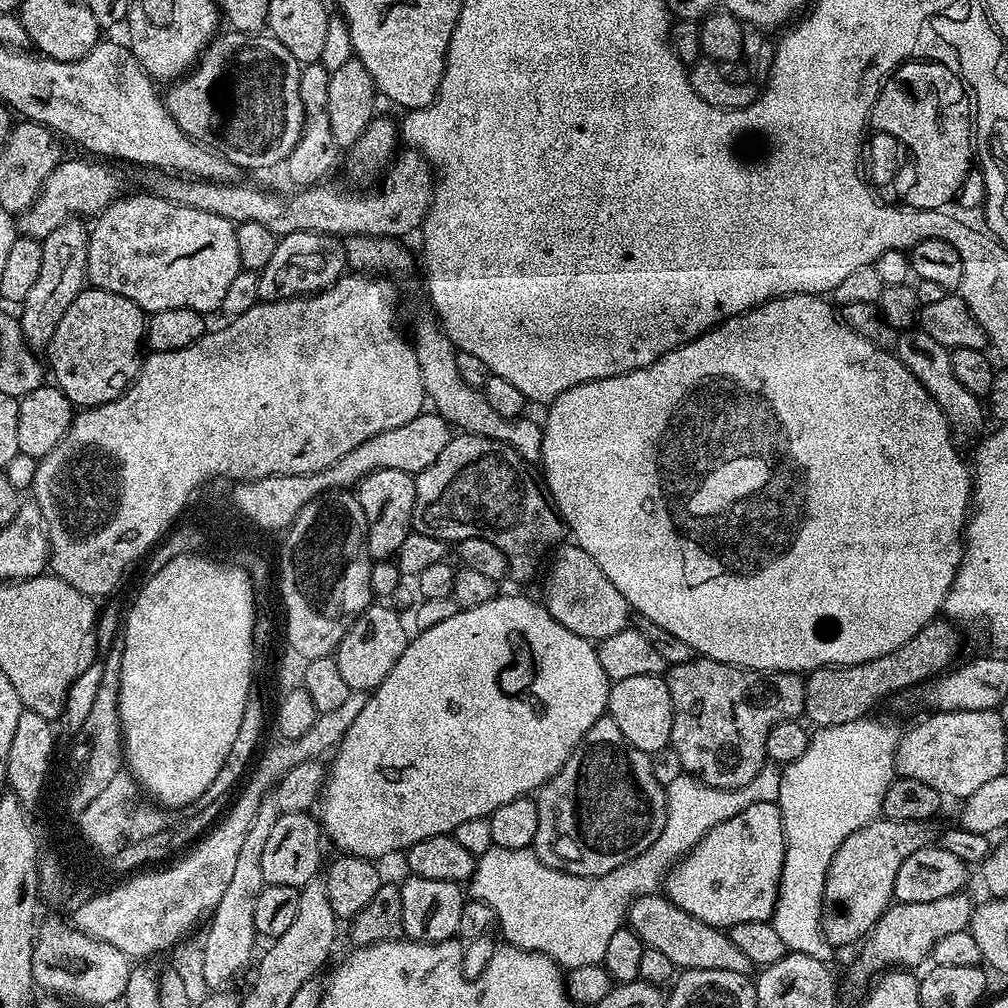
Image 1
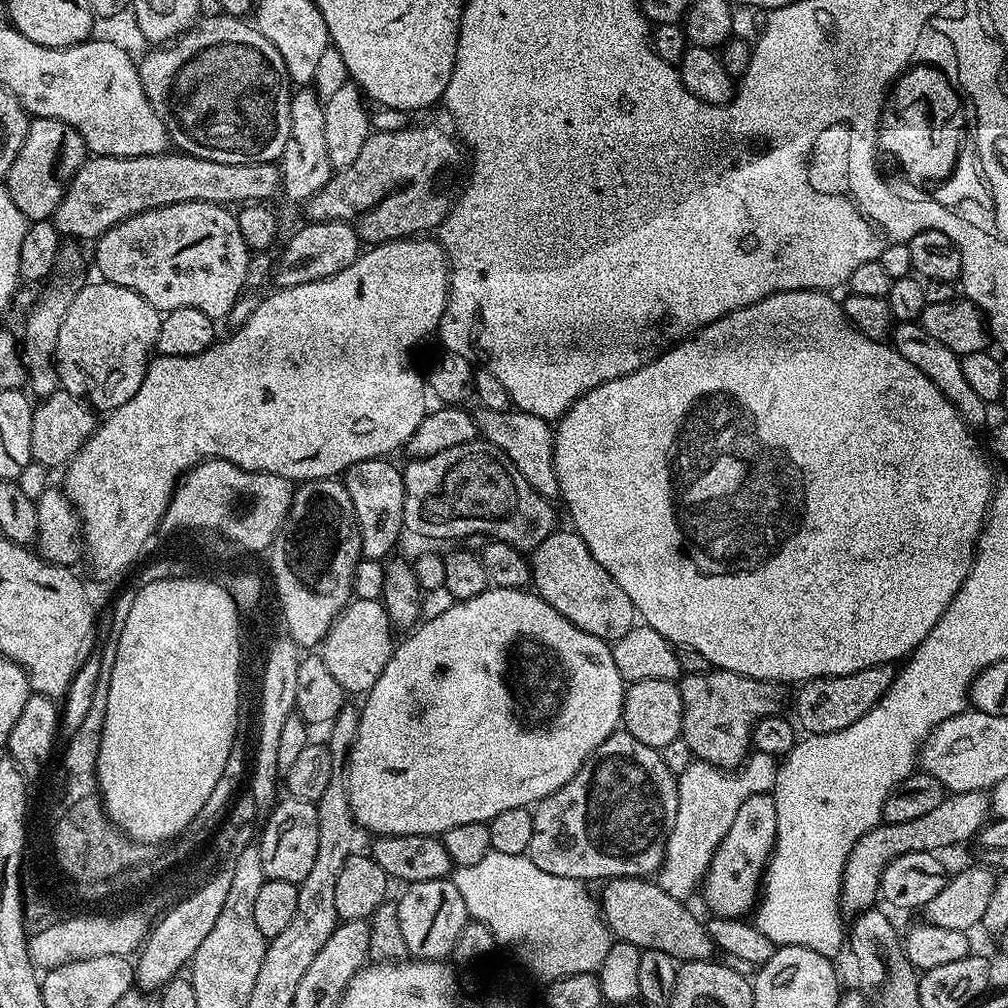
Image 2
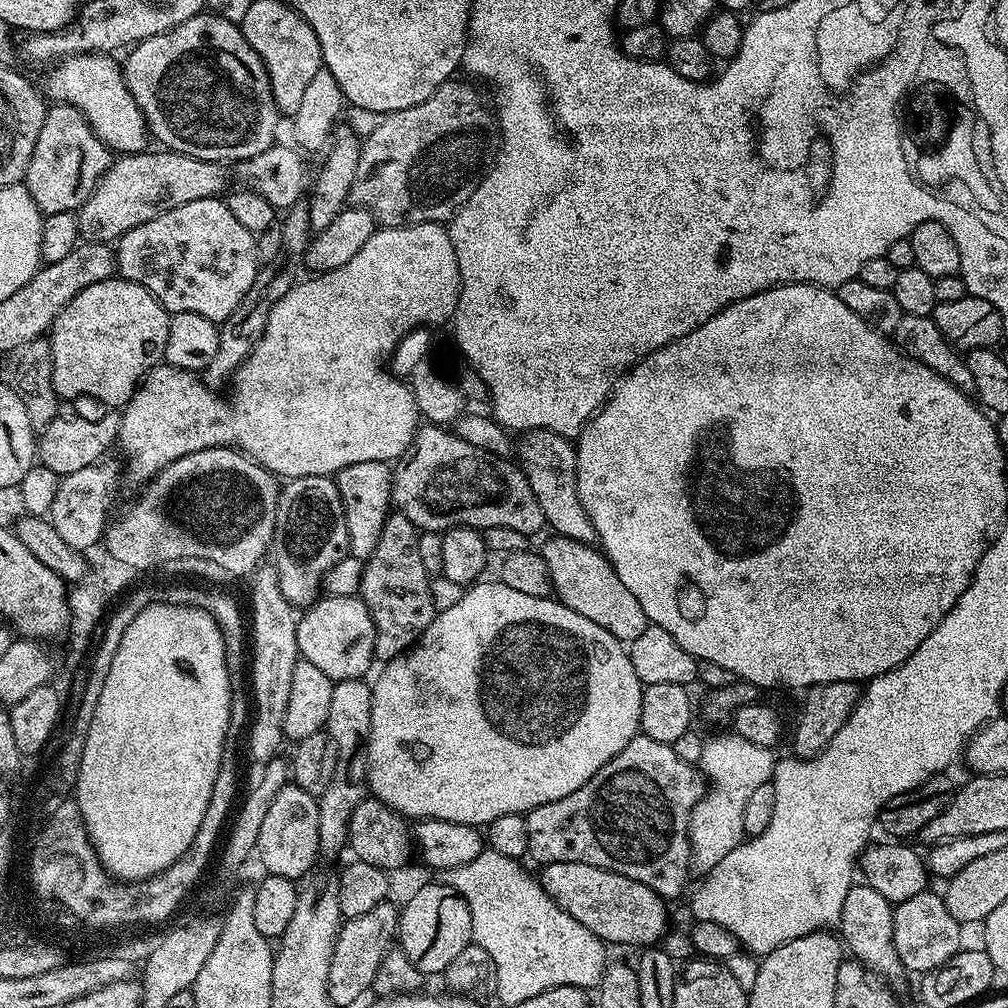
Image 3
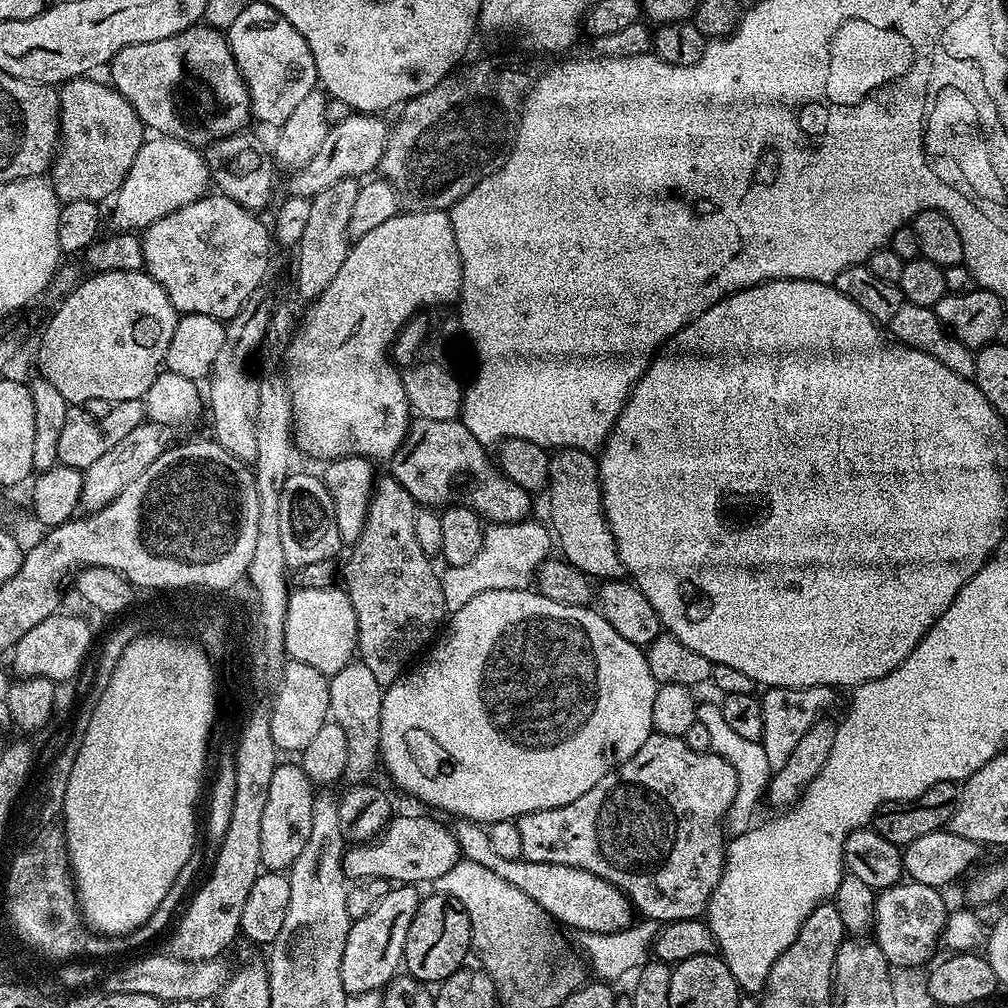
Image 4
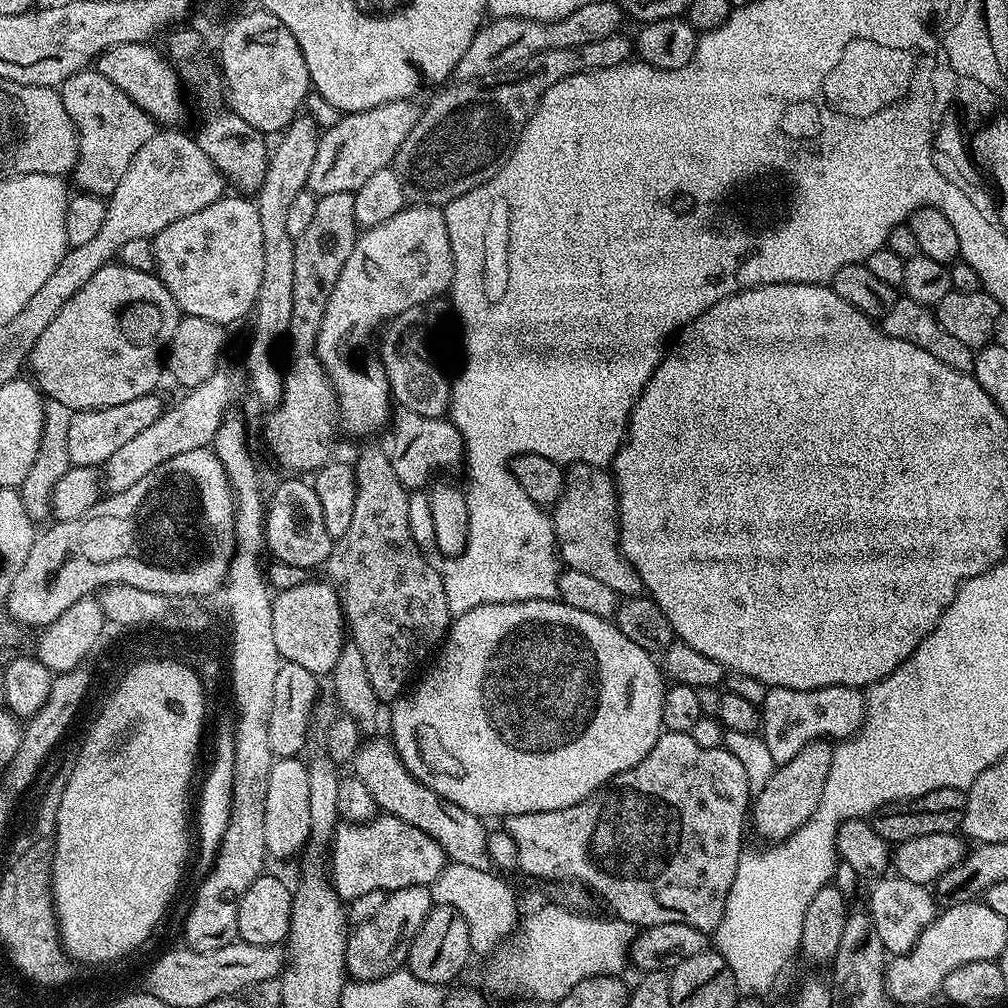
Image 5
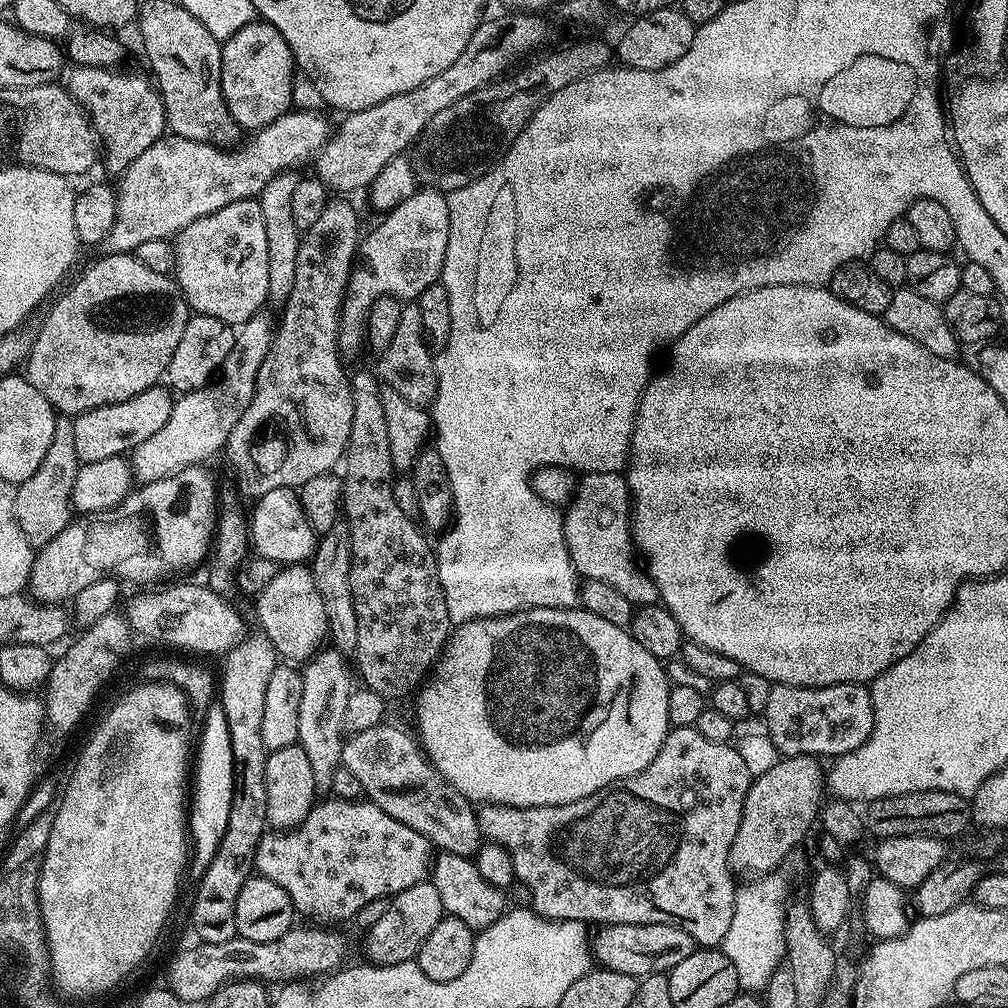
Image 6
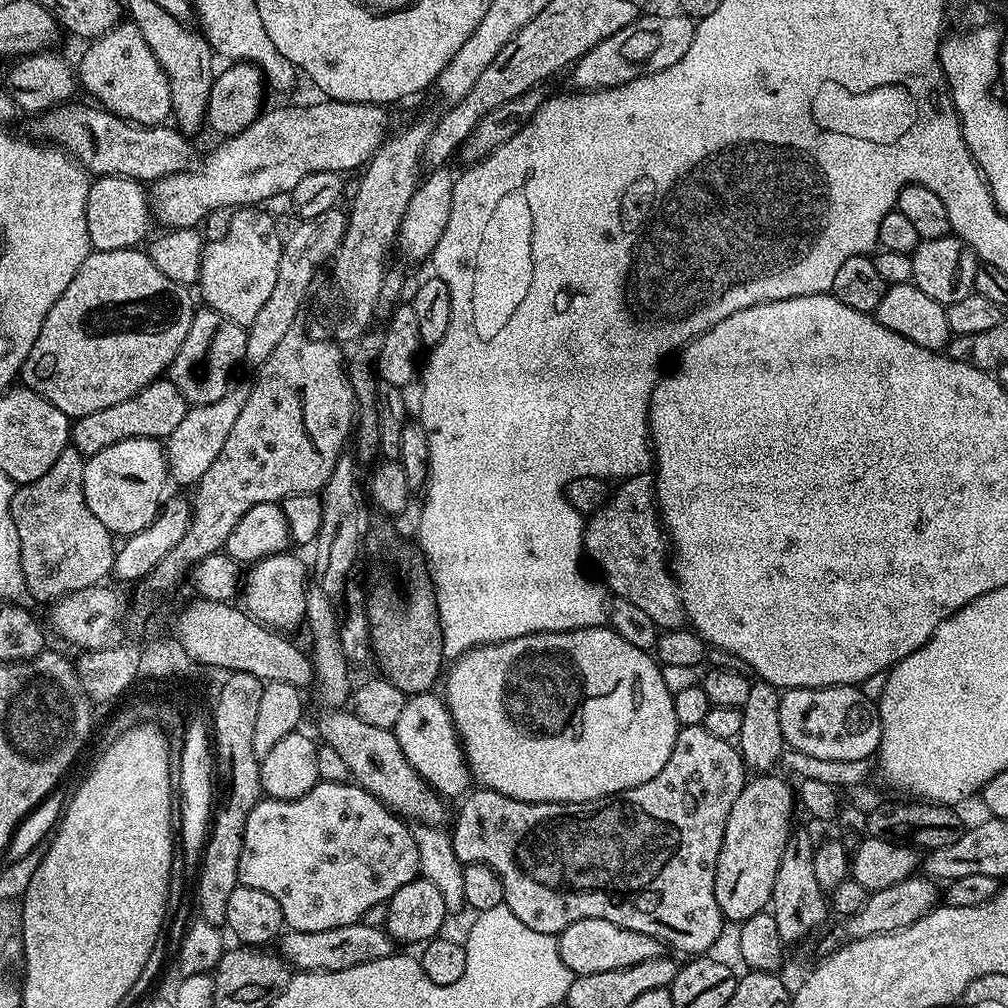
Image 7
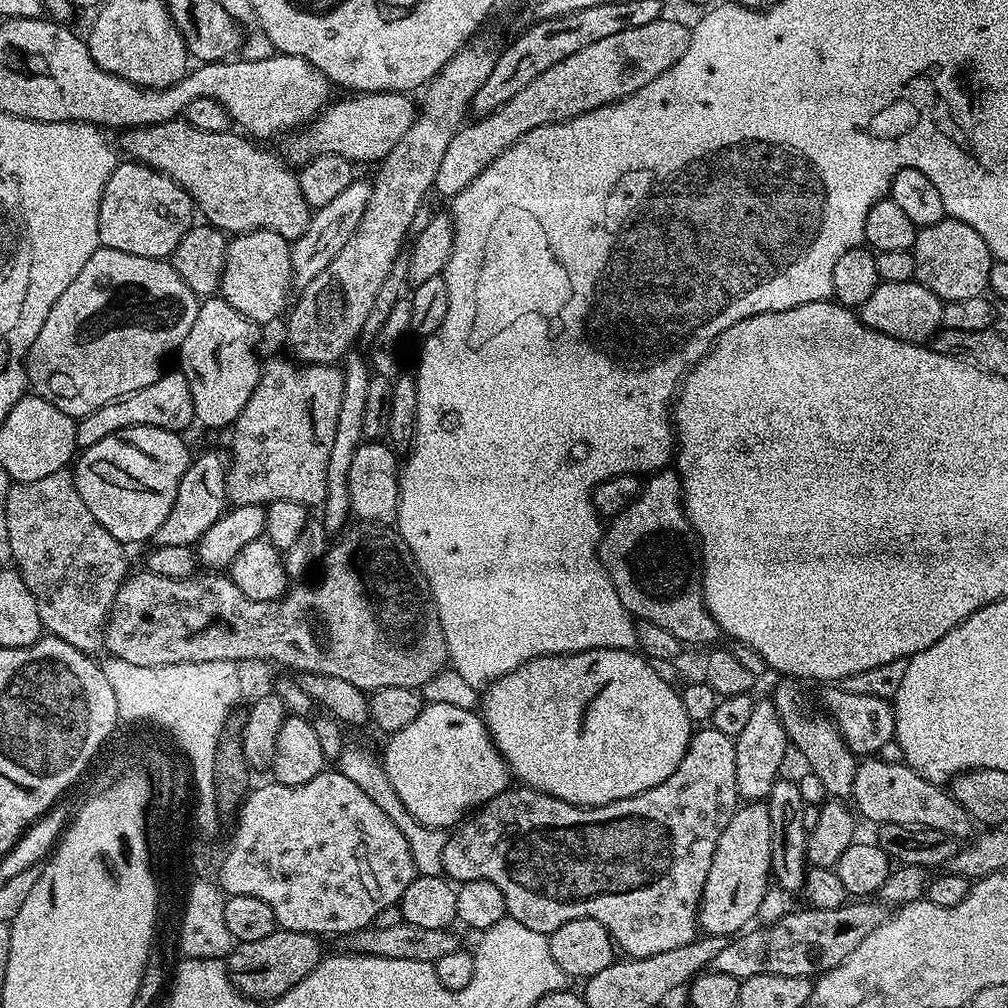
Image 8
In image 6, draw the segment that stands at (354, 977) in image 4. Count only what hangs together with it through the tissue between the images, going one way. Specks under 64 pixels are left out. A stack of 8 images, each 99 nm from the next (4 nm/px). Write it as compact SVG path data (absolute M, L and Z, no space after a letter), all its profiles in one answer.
M431 882L402 890L389 899L386 914L382 914L382 918L378 918L378 922L367 929L367 959L373 964L406 964L415 961L420 955L422 942L426 942L430 930L434 930L434 926L438 926L445 915L442 898L438 898L438 890Z

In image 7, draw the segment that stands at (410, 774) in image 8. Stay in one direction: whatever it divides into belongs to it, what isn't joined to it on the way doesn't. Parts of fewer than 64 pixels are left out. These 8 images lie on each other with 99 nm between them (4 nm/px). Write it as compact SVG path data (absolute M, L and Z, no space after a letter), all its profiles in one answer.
M435 691L409 695L405 699L402 715L398 718L394 733L406 762L437 795L443 798L450 798L450 796L460 798L469 791L474 777L468 771L464 745L460 742L460 735L456 732L452 715L448 713L447 703Z

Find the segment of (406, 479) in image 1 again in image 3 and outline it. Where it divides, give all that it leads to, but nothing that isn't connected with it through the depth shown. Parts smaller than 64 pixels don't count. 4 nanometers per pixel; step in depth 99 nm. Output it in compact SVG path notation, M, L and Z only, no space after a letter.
M383 460L374 462L354 462L354 466L346 466L335 473L338 494L342 498L342 506L346 510L346 528L350 530L350 555L359 560L368 561L378 546L386 526L389 513L393 511L392 502L393 469Z

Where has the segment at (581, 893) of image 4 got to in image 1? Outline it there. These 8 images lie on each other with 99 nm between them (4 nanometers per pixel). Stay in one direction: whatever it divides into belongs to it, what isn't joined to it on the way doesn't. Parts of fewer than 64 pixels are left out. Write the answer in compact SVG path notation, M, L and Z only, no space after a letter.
M649 894L636 897L628 908L626 924L634 934L638 934L645 948L653 948L666 954L666 958L670 958L670 962L677 969L730 970L746 977L753 975L754 966L750 958L746 958L746 954L742 954L742 950L734 946L725 929L715 928L686 914L686 910L668 901L667 895Z

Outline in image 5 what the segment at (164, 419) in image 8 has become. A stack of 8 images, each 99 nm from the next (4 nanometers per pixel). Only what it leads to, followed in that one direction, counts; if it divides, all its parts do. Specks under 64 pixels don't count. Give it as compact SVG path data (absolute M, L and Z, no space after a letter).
M153 394L142 398L134 398L134 402L122 402L122 406L92 408L88 412L73 412L70 418L70 442L67 447L72 465L77 468L99 469L108 461L110 454L114 454L114 450L126 446L126 442L130 442L130 438L142 434L142 430L146 430L146 426L158 422L158 418L166 410L166 404L163 404L158 397L159 395Z

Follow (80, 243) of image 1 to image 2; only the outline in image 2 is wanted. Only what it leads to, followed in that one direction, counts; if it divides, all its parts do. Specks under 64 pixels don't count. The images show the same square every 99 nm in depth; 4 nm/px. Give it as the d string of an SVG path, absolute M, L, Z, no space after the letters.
M76 242L61 243L56 249L56 264L53 265L52 275L44 286L44 293L37 295L34 303L27 309L29 312L24 320L24 340L22 336L22 343L19 345L20 360L24 364L27 391L36 398L49 396L58 388L55 362L58 330L62 330L62 318L66 318L70 302L74 302L74 298L86 283L84 256L80 253L80 248L81 245Z

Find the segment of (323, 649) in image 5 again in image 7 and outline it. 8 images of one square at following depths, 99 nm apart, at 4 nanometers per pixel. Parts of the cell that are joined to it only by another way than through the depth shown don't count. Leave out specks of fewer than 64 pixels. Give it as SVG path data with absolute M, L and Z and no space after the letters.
M285 550L273 556L264 556L261 560L255 561L255 563L247 569L246 575L242 580L242 600L244 596L244 603L242 604L247 614L273 630L296 628L299 624L301 627L301 625L305 623L306 590L308 589L306 579L304 580L304 568L306 572L305 561L303 564L303 562L292 553L292 550Z

